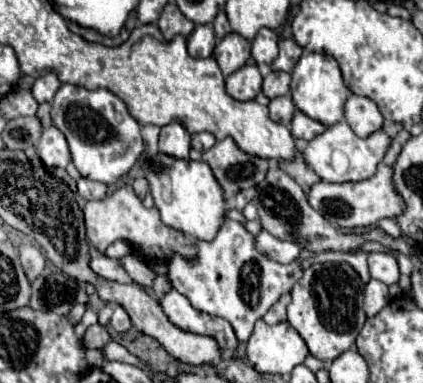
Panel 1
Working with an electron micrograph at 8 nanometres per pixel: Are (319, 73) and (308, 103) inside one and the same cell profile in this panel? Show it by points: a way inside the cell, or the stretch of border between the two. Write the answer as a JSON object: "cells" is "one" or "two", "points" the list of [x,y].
{"cells":"one","points":[[316,88]]}

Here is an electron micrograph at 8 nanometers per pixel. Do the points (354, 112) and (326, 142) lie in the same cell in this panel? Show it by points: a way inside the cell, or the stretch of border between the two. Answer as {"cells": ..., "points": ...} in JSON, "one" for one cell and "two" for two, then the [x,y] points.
{"cells":"two","points":[[344,120],[362,138],[367,138],[369,135],[382,130]]}

